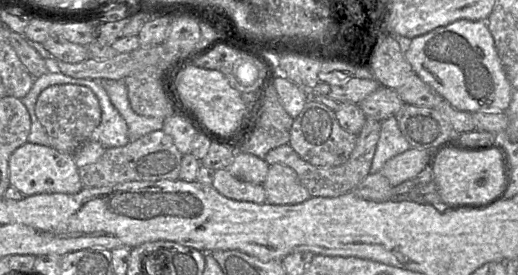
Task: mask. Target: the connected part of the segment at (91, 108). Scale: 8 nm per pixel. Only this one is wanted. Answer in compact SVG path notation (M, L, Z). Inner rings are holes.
M74 84L45 88L38 96L35 113L50 138L51 146L68 154L74 154L88 141L101 122L101 107L96 95L88 87Z

